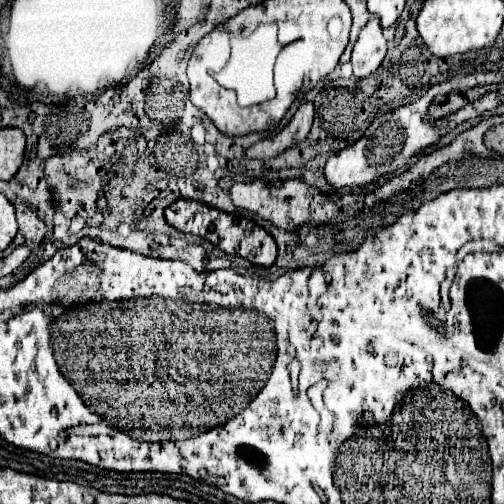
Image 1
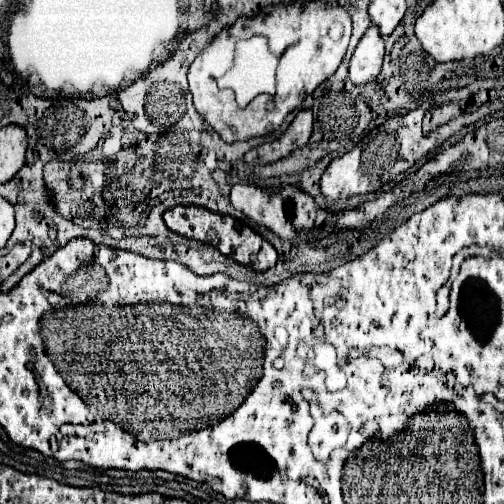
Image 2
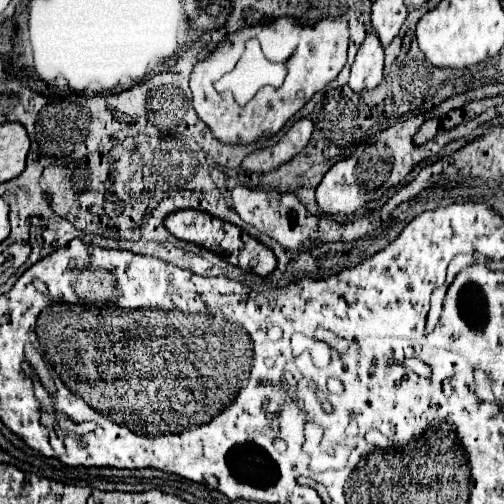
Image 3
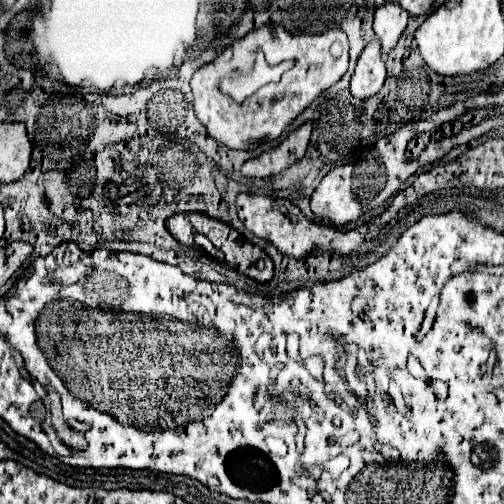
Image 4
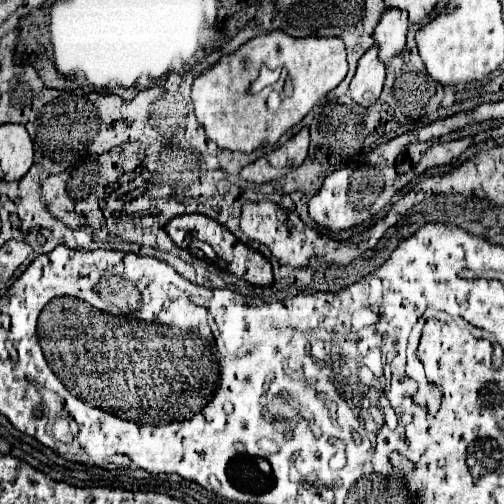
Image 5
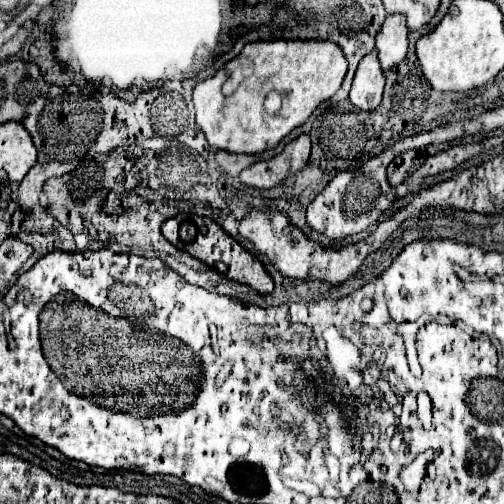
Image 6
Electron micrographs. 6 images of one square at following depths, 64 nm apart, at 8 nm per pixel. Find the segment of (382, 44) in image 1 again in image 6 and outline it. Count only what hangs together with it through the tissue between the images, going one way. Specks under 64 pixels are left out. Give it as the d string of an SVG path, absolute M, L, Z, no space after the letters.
M376 50L366 54L356 70L350 88L350 102L360 110L374 110L382 100L384 90L384 72L378 64Z

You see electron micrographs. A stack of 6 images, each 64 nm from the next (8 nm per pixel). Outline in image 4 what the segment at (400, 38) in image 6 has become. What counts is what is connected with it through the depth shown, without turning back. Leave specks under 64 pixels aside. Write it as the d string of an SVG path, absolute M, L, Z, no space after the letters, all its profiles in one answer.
M386 2L380 8L376 8L374 32L382 42L382 52L390 52L396 46L406 28L406 22L408 22L408 12L404 12L400 4Z

